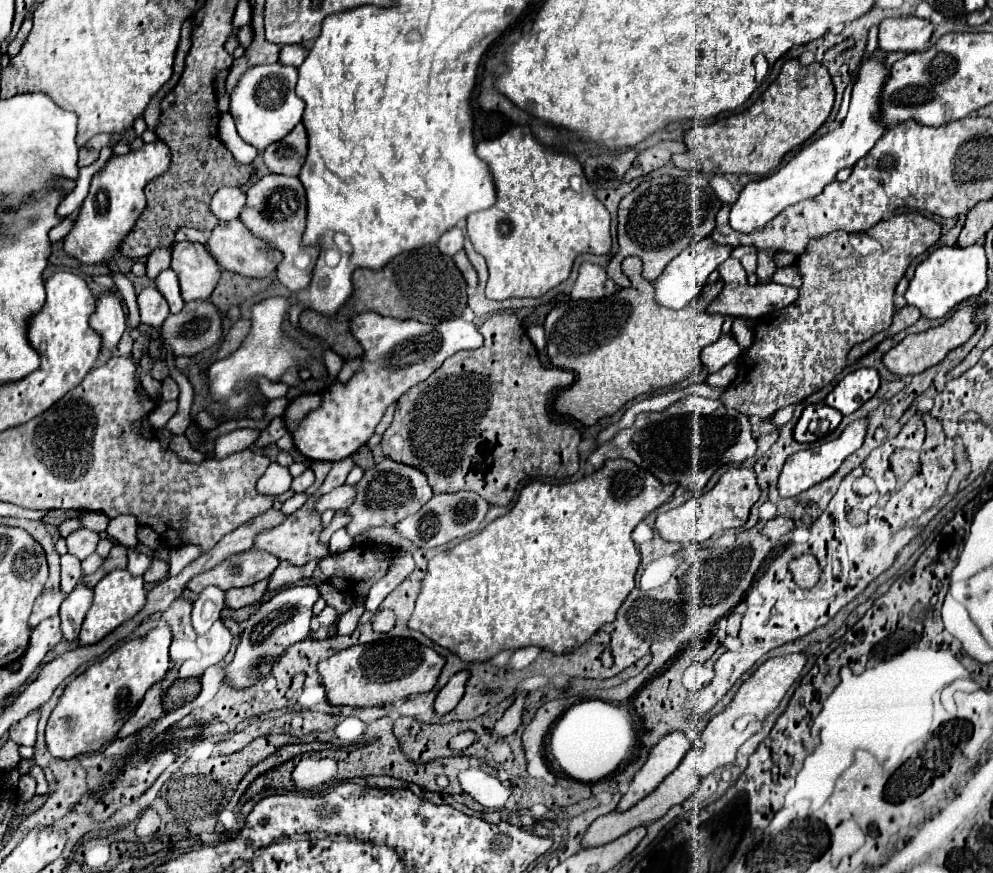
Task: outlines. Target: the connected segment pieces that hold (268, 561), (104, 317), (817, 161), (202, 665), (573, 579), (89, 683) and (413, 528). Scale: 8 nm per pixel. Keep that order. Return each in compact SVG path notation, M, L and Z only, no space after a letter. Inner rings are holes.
M246 550L242 554L230 556L228 560L224 560L222 564L218 564L216 568L194 576L188 582L188 588L192 592L200 592L206 586L214 584L222 590L230 590L230 588L238 588L238 586L250 586L256 584L258 580L268 578L274 568L278 566L278 558L262 552L262 550Z
M106 292L98 298L96 312L90 316L90 328L100 332L102 338L102 350L100 352L112 352L124 330L126 330L126 316L122 310L122 300L114 292Z
M878 54L864 60L862 68L858 70L858 80L852 88L848 116L844 118L840 128L824 134L822 138L814 140L810 146L804 146L800 154L790 158L790 162L778 168L774 174L762 180L748 182L744 190L740 192L738 200L730 208L730 226L746 234L760 230L768 222L772 222L778 214L782 214L788 206L822 194L824 188L836 178L836 172L840 168L854 166L854 162L858 162L876 144L876 140L886 132L886 128L874 118L878 116L878 94L886 78L888 78L888 70L884 68L882 58Z
M216 620L206 634L198 636L196 654L180 666L178 680L200 678L206 668L218 664L226 656L226 652L230 650L230 644L232 644L232 634L222 624L222 620Z
M608 460L600 470L596 470L592 476L582 478L578 482L568 482L568 484L546 484L546 482L532 482L528 486L522 488L518 502L514 504L514 508L502 516L496 518L494 522L490 522L482 532L478 532L472 538L462 540L460 544L436 554L430 562L428 562L428 572L426 576L420 580L420 594L416 598L416 608L412 618L408 620L408 628L422 632L424 636L428 636L432 642L440 644L442 648L448 648L452 654L460 656L464 662L482 662L482 660L490 660L492 656L496 656L502 650L518 650L524 646L538 646L538 648L548 648L554 654L564 654L564 652L572 652L576 650L580 644L584 644L600 626L612 622L616 618L616 612L620 610L622 602L626 600L626 596L630 594L630 590L634 588L634 576L636 570L642 562L636 544L632 542L632 530L636 528L636 524L652 510L656 510L662 502L666 502L674 490L676 484L662 484L660 480L656 480L650 472L638 468L636 464L628 462L628 460Z
M158 626L144 638L134 638L116 648L108 658L94 662L76 676L60 696L46 724L46 746L54 758L76 758L84 752L96 752L112 740L124 726L128 716L140 704L144 694L160 682L168 668L168 648L172 642L170 626Z
M454 492L454 494L436 494L428 504L424 504L416 514L398 522L394 528L400 536L408 538L412 544L420 546L440 546L454 538L462 538L480 528L488 512L488 502L484 502L476 492Z

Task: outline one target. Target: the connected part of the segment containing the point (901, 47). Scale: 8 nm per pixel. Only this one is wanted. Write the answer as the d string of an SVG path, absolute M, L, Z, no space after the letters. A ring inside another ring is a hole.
M886 18L880 22L878 48L886 54L890 52L920 52L930 42L934 28L926 18Z

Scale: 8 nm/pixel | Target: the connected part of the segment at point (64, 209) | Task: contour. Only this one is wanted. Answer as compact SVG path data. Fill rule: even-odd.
M105 147L101 150L99 158L93 164L79 169L76 186L74 190L67 194L59 204L57 215L62 218L67 217L81 206L82 202L88 195L92 177L98 172L98 170L103 168L112 154L112 148Z

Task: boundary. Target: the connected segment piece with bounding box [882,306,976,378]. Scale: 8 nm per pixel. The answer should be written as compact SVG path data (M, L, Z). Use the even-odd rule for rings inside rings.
M968 306L968 308L960 308L956 310L944 324L936 326L936 328L930 328L926 332L920 332L920 334L910 334L906 336L902 342L898 342L894 348L890 348L884 358L882 358L882 364L898 378L906 378L906 376L916 376L916 374L922 374L924 370L928 370L930 366L936 366L940 364L946 354L954 348L958 348L960 344L964 344L974 332L976 332L976 322L974 322L974 312L976 308L974 306Z

